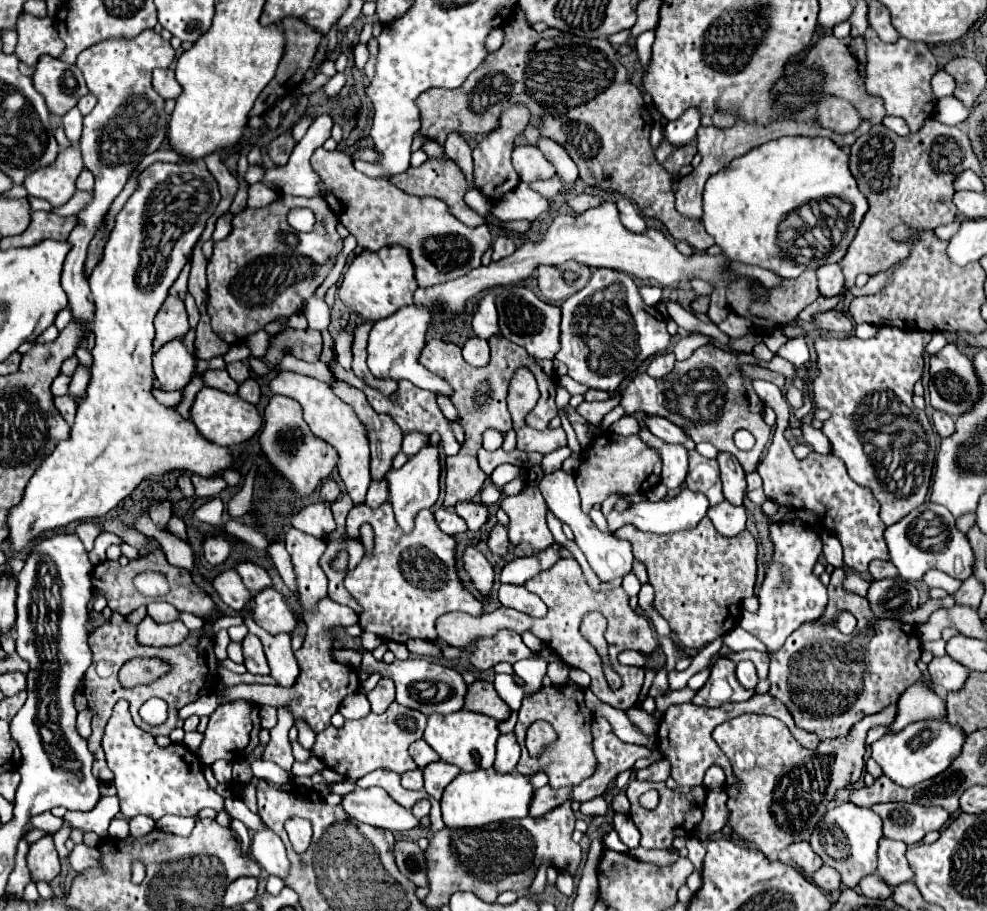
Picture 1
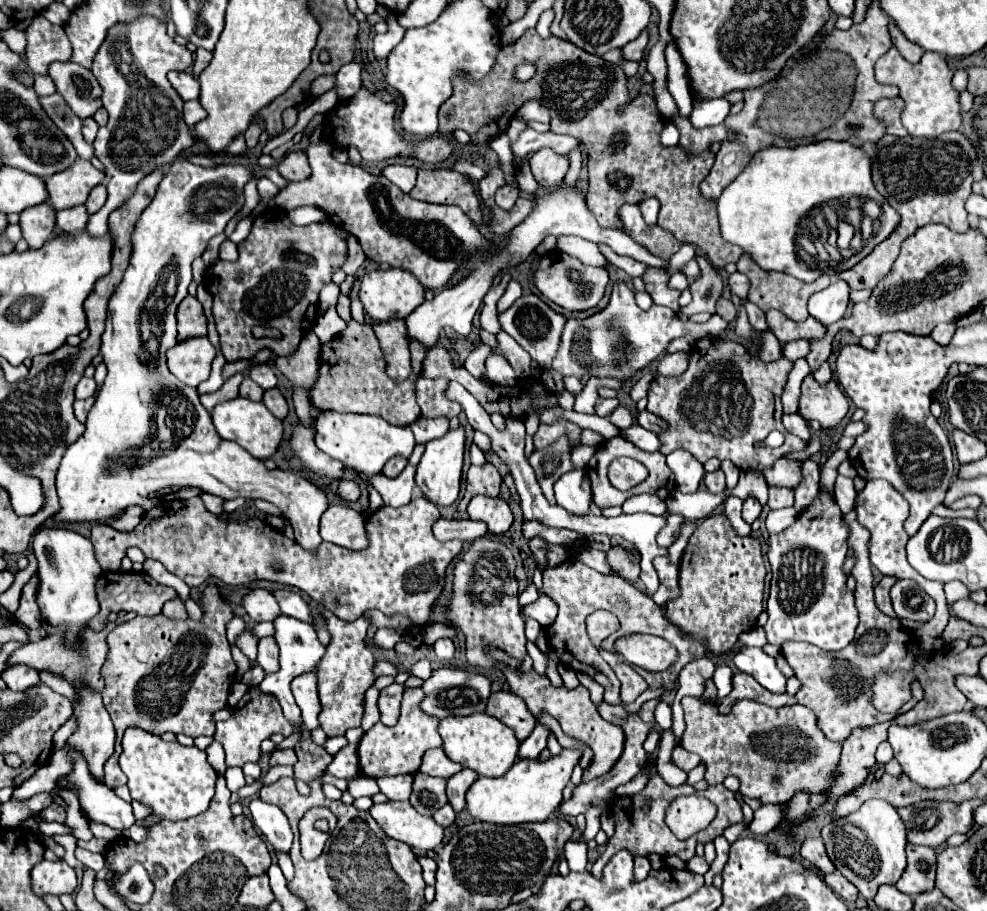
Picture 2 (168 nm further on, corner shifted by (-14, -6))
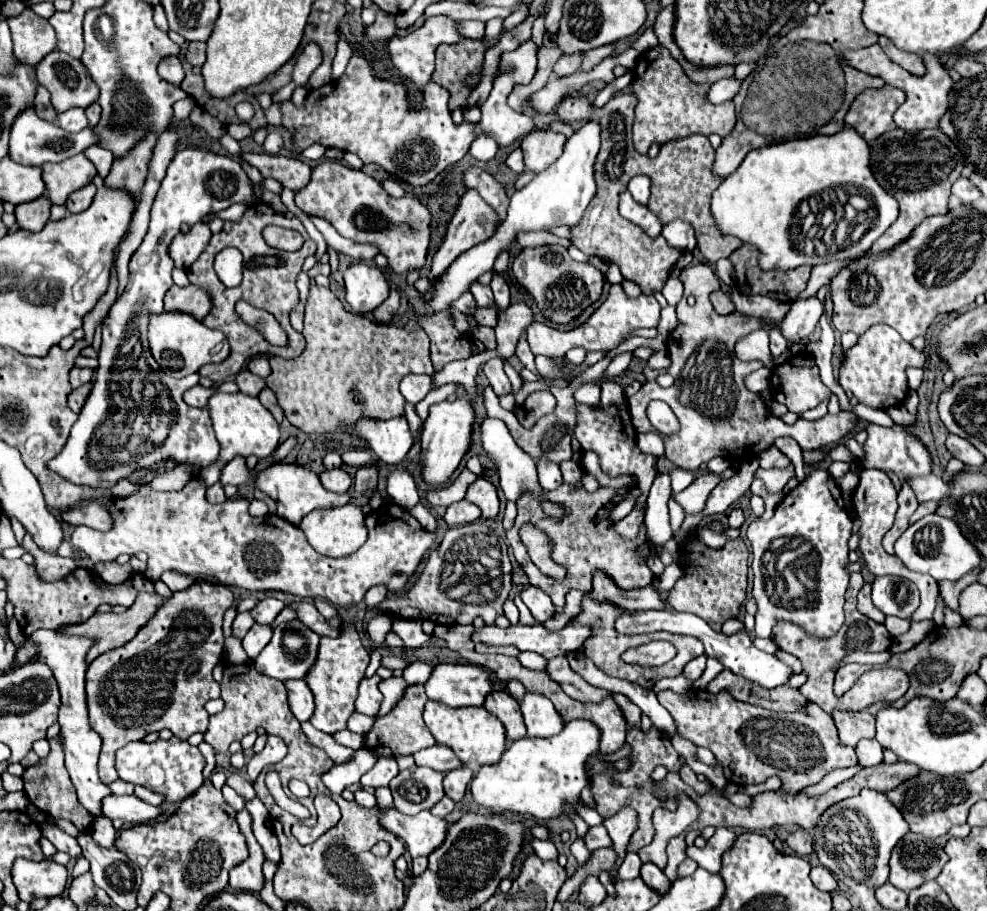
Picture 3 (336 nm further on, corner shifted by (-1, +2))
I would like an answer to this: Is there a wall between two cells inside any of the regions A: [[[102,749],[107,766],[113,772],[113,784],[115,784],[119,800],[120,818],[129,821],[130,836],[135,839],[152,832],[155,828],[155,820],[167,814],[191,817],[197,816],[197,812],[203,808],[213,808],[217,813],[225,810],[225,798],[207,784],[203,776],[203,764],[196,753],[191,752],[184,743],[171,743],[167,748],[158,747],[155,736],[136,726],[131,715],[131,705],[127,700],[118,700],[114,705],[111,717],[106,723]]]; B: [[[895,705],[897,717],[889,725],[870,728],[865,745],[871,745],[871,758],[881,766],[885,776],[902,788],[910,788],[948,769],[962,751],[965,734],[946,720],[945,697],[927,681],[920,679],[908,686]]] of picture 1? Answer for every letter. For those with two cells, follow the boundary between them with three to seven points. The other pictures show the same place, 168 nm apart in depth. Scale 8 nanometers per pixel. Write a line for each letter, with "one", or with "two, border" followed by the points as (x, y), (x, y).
A: two, border (154, 820), (145, 814), (138, 814), (129, 821)
B: two, border (945, 720), (935, 718), (913, 721), (896, 732), (885, 733), (870, 744)

